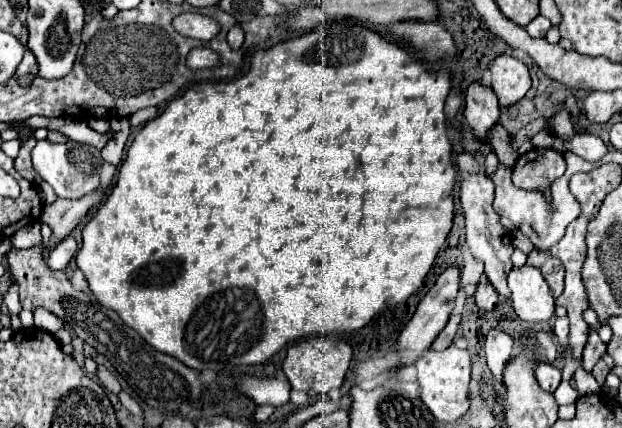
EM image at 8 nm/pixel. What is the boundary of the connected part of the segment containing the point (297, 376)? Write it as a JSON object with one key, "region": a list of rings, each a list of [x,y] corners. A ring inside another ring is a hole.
{"region":[[[316,336],[316,338],[300,340],[294,346],[290,346],[286,360],[282,364],[282,370],[288,376],[288,382],[292,384],[294,390],[304,390],[304,392],[314,390],[316,394],[324,396],[332,388],[342,386],[344,376],[350,368],[350,362],[352,362],[352,348],[344,340],[338,340],[332,336]]]}

